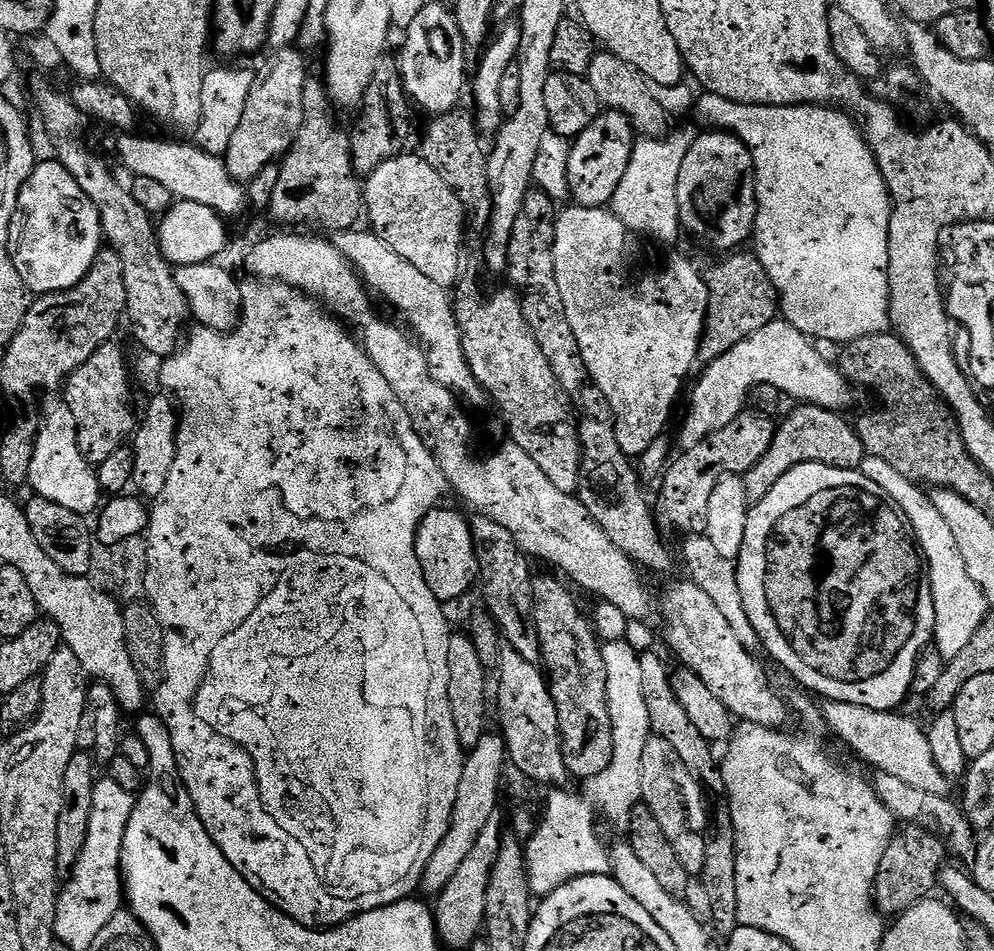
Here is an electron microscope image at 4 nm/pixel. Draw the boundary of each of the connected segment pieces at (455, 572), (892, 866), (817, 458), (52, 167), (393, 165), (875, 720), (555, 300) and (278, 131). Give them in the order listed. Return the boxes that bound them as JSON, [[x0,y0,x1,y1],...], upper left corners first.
[[414,506,478,602],[874,826,946,918],[743,403,866,505],[10,158,105,294],[362,154,466,289],[822,700,949,796],[506,190,672,573],[222,46,310,186]]

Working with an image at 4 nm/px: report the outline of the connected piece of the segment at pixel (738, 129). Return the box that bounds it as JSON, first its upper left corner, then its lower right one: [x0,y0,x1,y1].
[694,91,892,346]

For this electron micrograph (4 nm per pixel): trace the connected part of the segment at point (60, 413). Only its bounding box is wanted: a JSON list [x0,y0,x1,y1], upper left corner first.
[28,399,102,517]

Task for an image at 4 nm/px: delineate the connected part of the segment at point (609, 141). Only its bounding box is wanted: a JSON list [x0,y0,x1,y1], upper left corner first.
[570,111,638,208]

